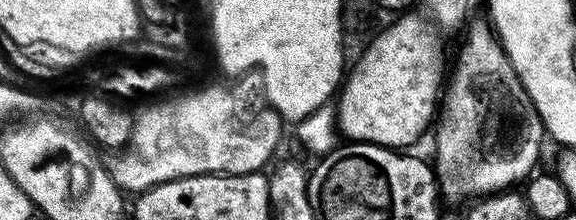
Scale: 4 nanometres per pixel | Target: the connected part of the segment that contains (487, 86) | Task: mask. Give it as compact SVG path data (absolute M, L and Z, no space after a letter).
M486 18L483 19L466 24L467 40L455 59L455 68L449 71L449 78L442 88L437 118L433 123L433 170L438 184L438 194L451 203L463 203L466 199L475 201L492 193L506 192L516 186L514 183L522 184L536 170L535 162L543 151L543 139L545 140L543 122L529 93L523 88L523 83L513 69L492 24Z

